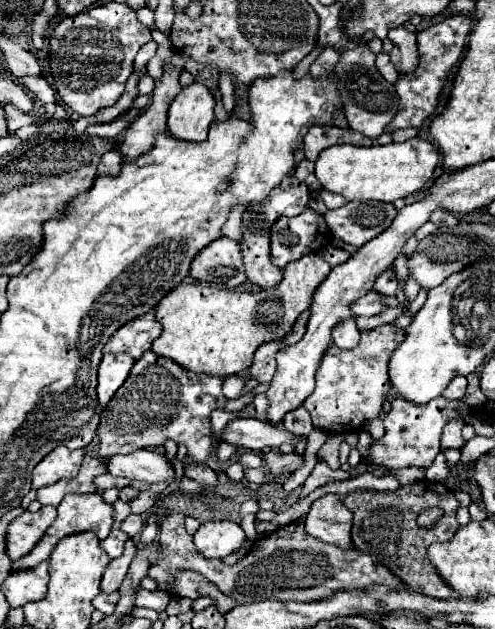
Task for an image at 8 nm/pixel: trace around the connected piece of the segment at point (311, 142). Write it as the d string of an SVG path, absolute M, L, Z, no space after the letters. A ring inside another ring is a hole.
M313 126L313 128L309 128L303 142L305 142L305 156L311 162L317 160L317 156L321 154L323 148L329 148L329 146L335 146L341 142L349 142L355 146L373 144L373 140L369 140L367 136L361 136L359 132L353 132L351 128L335 128L335 126Z

